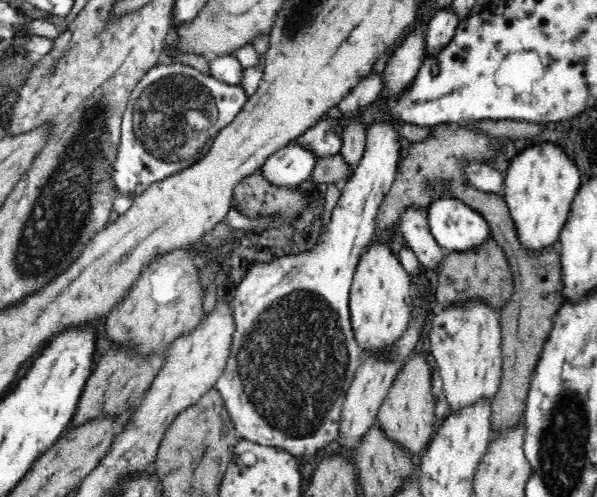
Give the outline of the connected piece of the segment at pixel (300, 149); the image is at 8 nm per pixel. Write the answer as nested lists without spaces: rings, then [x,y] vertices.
[[[293,140],[272,154],[262,166],[263,176],[272,184],[289,187],[302,187],[308,184],[311,173],[321,159],[316,152]]]

